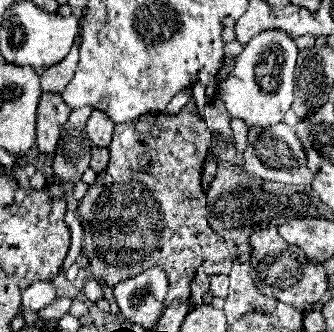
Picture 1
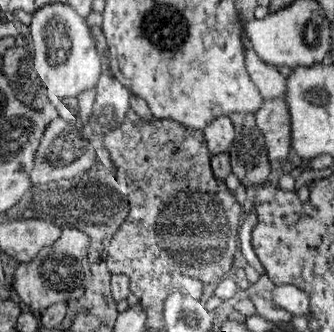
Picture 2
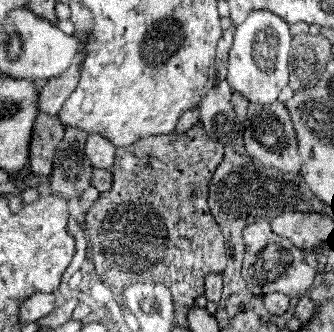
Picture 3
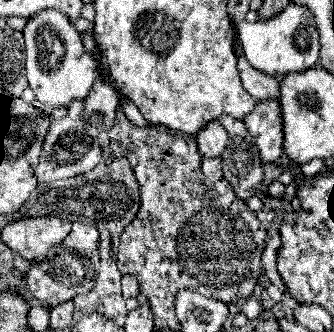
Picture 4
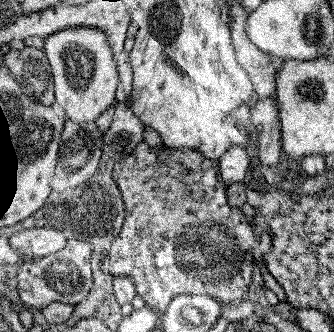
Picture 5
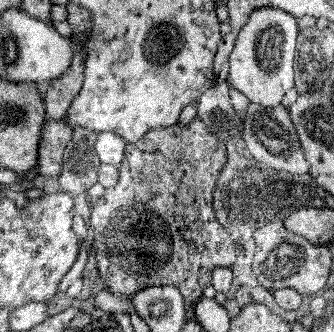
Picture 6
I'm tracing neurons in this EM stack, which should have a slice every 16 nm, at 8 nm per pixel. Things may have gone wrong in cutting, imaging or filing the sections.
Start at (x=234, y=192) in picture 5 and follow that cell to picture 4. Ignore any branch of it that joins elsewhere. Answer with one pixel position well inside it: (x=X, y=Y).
(x=211, y=169)

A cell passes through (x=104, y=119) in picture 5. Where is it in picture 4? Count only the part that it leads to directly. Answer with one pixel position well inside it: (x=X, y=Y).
(x=76, y=106)

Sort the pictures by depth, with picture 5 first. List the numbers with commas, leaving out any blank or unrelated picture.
5, 6, 3, 2, 1, 4

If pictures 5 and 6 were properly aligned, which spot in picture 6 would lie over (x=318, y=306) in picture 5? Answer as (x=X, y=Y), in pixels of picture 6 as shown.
(x=23, y=300)

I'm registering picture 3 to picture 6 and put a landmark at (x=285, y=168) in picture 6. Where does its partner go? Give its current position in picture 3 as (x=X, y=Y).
(x=277, y=164)

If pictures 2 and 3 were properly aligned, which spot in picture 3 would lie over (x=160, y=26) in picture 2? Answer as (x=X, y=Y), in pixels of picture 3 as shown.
(x=166, y=39)

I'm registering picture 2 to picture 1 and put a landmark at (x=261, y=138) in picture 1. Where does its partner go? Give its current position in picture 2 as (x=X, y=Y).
(x=77, y=135)

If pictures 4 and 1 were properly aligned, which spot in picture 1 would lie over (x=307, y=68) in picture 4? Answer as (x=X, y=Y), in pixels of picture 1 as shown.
(x=11, y=63)

